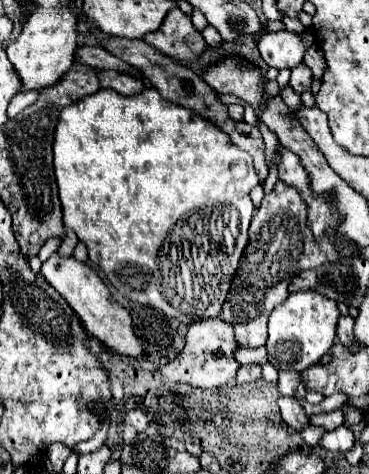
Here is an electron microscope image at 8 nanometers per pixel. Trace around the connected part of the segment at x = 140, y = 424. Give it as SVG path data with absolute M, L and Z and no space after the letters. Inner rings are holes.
M132 409L126 413L126 423L130 423L132 426L136 427L138 433L141 433L149 426L149 420L146 413L141 409Z

